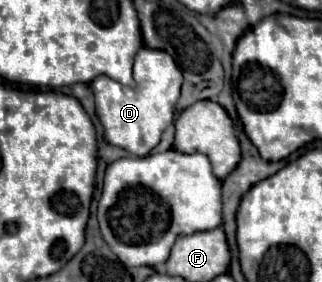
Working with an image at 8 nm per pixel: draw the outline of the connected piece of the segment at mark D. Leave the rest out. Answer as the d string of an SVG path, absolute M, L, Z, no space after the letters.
M142 46L134 60L134 80L136 88L128 88L108 76L98 76L92 80L90 88L94 92L96 114L104 126L106 140L136 156L146 156L160 142L166 126L174 122L174 104L180 96L182 72L168 52Z

